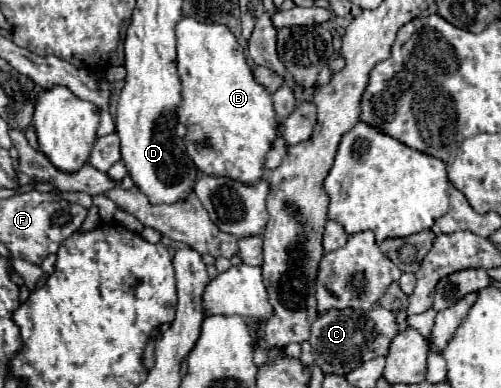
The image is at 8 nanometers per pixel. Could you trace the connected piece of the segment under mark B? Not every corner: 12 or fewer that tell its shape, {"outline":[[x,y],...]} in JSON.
{"outline":[[182,17],[184,145],[206,175],[256,183],[272,95],[226,25]]}

